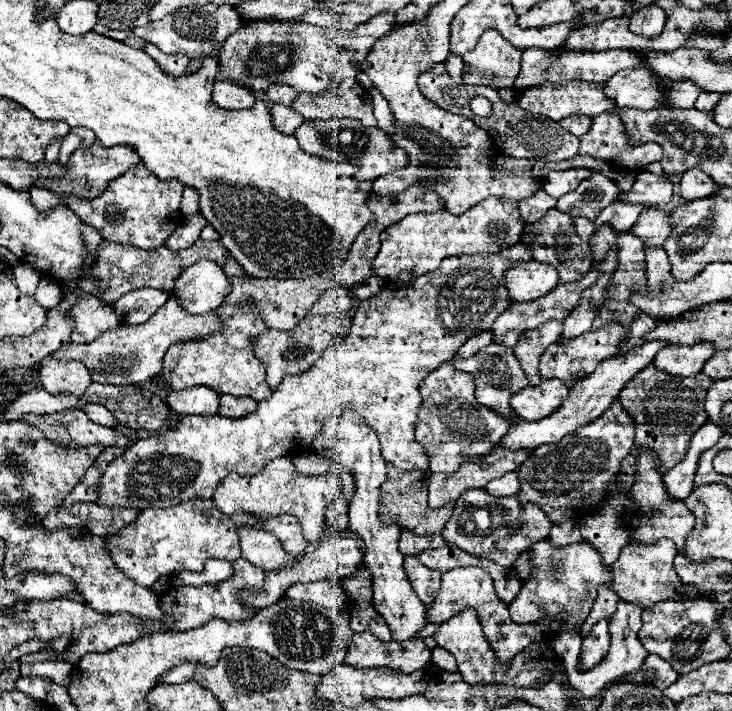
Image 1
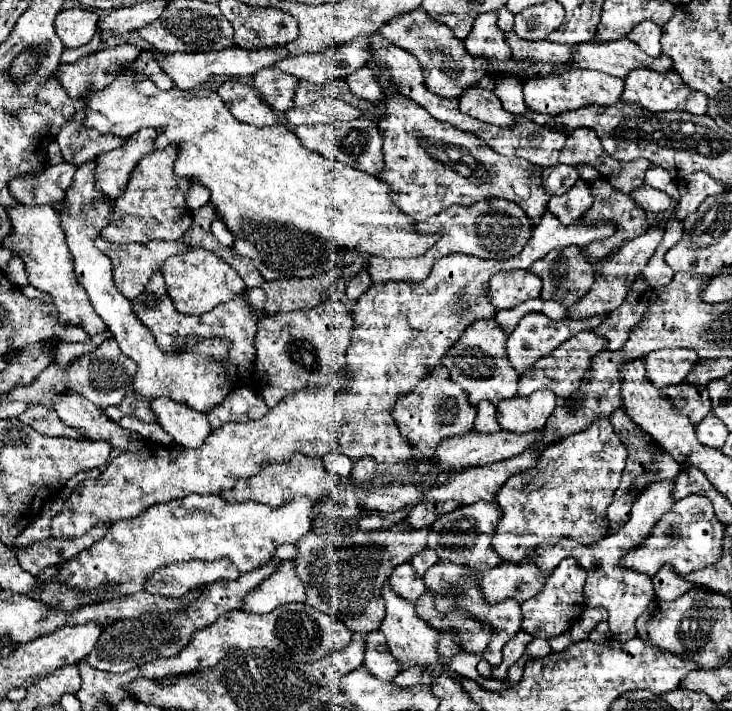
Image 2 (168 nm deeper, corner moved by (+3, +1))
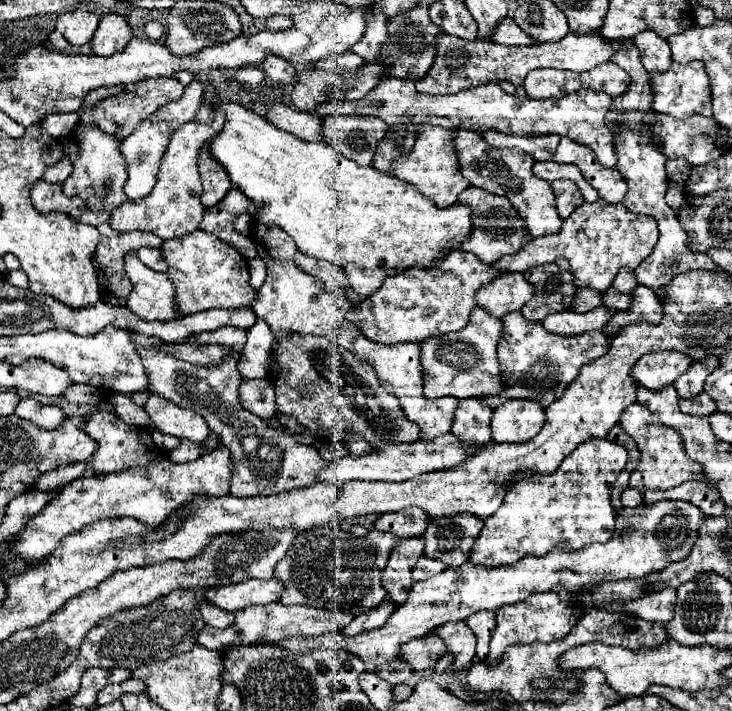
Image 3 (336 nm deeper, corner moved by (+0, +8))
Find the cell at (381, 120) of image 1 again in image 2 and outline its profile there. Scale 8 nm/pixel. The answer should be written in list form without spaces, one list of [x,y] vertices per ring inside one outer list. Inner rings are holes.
[[[362,67],[360,71],[346,75],[346,83],[356,97],[366,99],[370,103],[376,103],[376,99],[382,97],[382,87],[378,83],[378,77],[368,67]]]

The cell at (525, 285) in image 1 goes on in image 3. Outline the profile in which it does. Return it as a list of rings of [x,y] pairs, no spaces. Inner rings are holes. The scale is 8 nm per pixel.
[[[507,272],[479,288],[477,304],[481,308],[487,308],[491,316],[501,318],[507,312],[521,310],[523,304],[527,304],[527,300],[533,298],[533,294],[535,294],[535,286],[527,284],[521,272]]]

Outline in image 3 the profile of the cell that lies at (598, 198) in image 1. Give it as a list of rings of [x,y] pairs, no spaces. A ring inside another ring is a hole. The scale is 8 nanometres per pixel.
[[[559,180],[559,182],[553,182],[551,184],[553,192],[555,192],[555,200],[557,200],[557,212],[559,212],[559,218],[567,218],[571,216],[571,212],[583,204],[583,196],[581,196],[581,190],[577,184],[569,182],[567,186],[567,180]]]

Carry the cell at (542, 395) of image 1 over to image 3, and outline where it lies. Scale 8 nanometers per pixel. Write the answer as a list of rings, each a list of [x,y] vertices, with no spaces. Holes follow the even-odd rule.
[[[505,400],[493,412],[491,432],[495,442],[531,440],[545,424],[545,408],[537,400]]]

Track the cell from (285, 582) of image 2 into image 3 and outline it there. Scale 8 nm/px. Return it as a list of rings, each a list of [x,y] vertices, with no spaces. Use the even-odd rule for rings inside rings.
[[[277,578],[269,580],[243,580],[239,584],[229,584],[221,588],[211,588],[207,592],[209,602],[217,604],[219,608],[227,612],[235,612],[241,608],[247,608],[251,604],[271,604],[277,602],[283,594],[283,582]]]

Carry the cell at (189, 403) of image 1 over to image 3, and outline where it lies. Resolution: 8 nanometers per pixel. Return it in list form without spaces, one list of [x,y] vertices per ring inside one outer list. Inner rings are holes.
[[[151,394],[145,412],[149,414],[155,428],[163,430],[165,434],[187,438],[191,442],[203,442],[209,434],[209,426],[205,424],[203,416],[199,416],[193,410],[181,408],[177,404],[171,404],[169,400],[161,398],[159,394]]]

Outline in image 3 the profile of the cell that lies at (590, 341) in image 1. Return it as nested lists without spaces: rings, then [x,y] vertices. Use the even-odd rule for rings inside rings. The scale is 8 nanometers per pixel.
[[[509,312],[503,316],[503,336],[499,340],[499,362],[503,380],[507,384],[501,396],[507,398],[531,398],[539,400],[545,408],[555,398],[559,398],[567,384],[575,380],[579,368],[599,356],[603,356],[609,348],[609,338],[599,332],[583,332],[577,336],[555,336],[547,332],[539,322],[527,322],[525,316],[517,312]]]

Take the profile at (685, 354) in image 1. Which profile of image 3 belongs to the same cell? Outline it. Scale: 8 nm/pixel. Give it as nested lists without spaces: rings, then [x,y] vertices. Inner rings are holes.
[[[661,350],[661,352],[651,352],[641,356],[633,366],[631,376],[635,378],[635,382],[643,384],[645,388],[659,390],[673,384],[675,378],[681,376],[691,364],[693,360],[683,352]]]

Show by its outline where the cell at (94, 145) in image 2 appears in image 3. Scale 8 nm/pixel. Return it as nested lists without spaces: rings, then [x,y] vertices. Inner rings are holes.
[[[145,78],[135,82],[135,90],[127,92],[121,90],[115,96],[107,96],[103,100],[99,100],[93,106],[81,106],[79,108],[79,122],[77,126],[95,126],[111,136],[115,136],[117,140],[125,140],[129,134],[135,132],[135,128],[149,118],[159,106],[179,100],[183,96],[183,84],[177,78]]]

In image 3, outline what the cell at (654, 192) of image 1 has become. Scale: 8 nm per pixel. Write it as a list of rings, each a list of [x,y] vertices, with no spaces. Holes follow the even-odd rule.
[[[603,198],[595,202],[583,202],[569,218],[563,220],[561,230],[541,238],[533,238],[523,252],[513,256],[503,256],[495,266],[503,272],[525,272],[535,264],[553,262],[557,258],[567,258],[571,262],[571,273],[578,288],[595,288],[605,292],[611,286],[615,274],[623,268],[637,268],[643,258],[647,258],[659,238],[655,218],[645,214],[635,214],[627,210],[621,202],[609,204]]]

